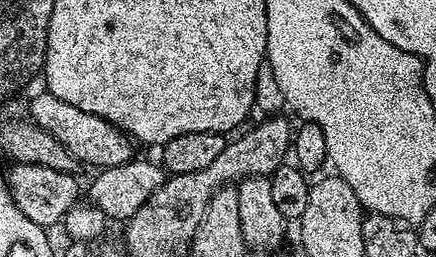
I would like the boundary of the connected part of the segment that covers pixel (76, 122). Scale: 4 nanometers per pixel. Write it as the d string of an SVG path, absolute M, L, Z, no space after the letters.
M40 90L31 100L30 119L42 132L48 132L69 150L72 161L92 164L95 170L109 170L113 166L121 166L133 158L133 141L126 132L113 126L105 118L97 118L97 114L88 114L69 102L61 102L53 93Z

